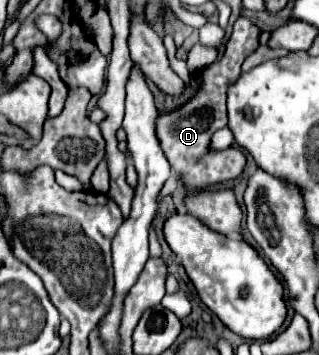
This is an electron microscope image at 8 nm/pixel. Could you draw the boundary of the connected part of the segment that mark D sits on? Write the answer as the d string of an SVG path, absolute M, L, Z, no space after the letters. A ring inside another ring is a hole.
M240 16L234 24L232 36L226 44L226 52L222 54L222 58L196 74L198 88L194 96L186 100L180 108L158 114L156 134L158 134L160 146L172 170L180 174L180 184L188 190L204 190L208 186L234 180L244 172L246 154L238 146L232 146L226 150L212 150L210 140L216 130L226 126L228 82L234 82L240 76L240 66L244 58L250 56L260 46L260 34L262 34L262 28L258 28L250 18Z

